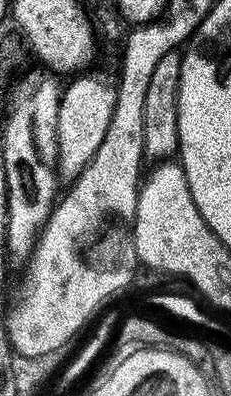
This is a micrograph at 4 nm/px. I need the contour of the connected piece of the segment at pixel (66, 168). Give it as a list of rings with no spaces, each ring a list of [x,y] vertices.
[[[82,72],[71,77],[65,83],[58,99],[58,157],[56,169],[59,179],[73,180],[84,172],[84,168],[96,156],[96,148],[104,144],[104,132],[108,132],[108,120],[112,120],[112,112],[116,104],[118,87],[102,74]]]

